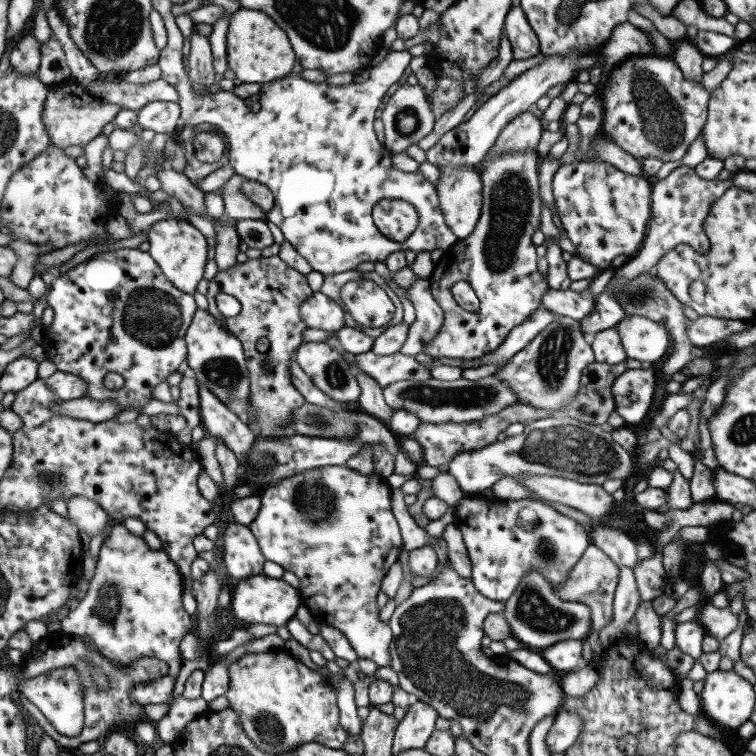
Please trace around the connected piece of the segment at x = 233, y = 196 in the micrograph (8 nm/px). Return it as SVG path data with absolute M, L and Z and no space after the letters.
M233 173L229 180L225 180L218 195L223 199L223 214L235 220L261 220L265 217L259 206L242 196L241 183L245 178Z

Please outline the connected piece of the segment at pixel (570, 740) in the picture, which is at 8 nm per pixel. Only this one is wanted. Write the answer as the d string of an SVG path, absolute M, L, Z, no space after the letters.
M557 712L547 735L545 744L551 754L563 752L577 740L577 735L581 733L581 718L575 712Z

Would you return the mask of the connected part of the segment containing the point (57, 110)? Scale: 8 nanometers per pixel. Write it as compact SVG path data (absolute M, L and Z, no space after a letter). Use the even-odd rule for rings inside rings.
M65 80L61 85L47 85L43 103L43 126L49 133L51 145L64 149L67 146L83 146L98 134L107 122L112 122L121 110L117 104L105 104L88 93L85 87L73 80Z

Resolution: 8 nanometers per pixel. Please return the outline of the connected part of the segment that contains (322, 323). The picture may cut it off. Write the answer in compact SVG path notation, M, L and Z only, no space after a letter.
M321 291L311 293L311 296L299 304L299 315L305 325L331 332L343 327L343 311L343 308Z

